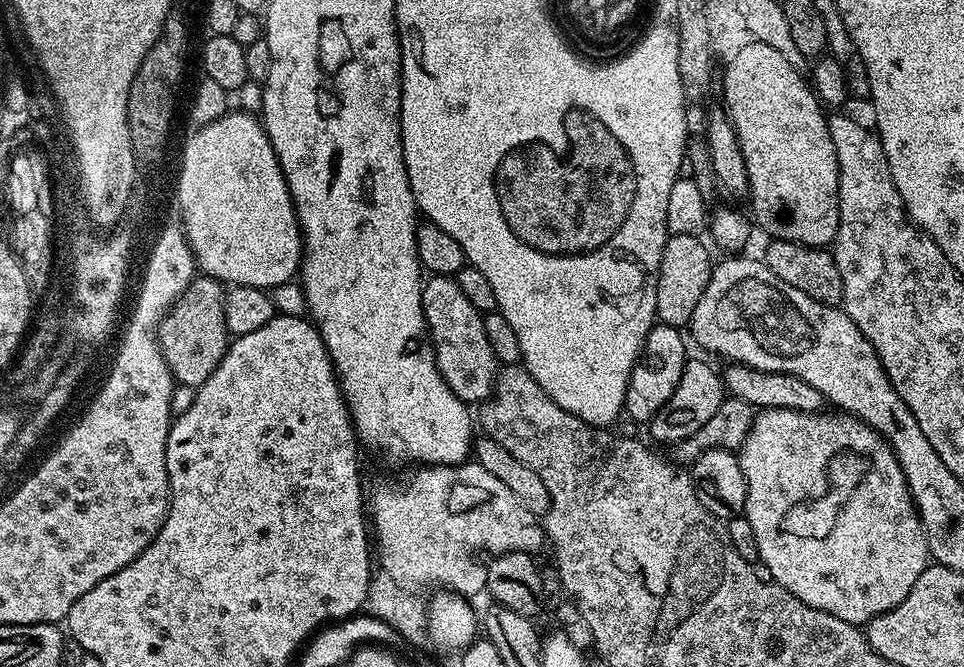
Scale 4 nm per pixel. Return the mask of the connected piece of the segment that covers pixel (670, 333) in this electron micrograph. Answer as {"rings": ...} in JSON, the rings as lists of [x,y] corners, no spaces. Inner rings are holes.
{"rings":[[[661,322],[653,324],[648,331],[648,337],[644,343],[644,349],[640,351],[640,357],[632,367],[632,373],[626,386],[626,398],[624,399],[624,412],[632,420],[647,425],[670,402],[670,394],[678,387],[678,378],[682,378],[684,363],[690,359],[690,352],[684,345],[683,331],[674,325],[666,325]]]}

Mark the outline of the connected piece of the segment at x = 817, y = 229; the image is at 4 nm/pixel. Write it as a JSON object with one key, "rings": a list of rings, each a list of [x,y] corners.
{"rings":[[[757,42],[743,47],[732,60],[727,61],[725,68],[728,69],[724,72],[724,96],[722,95],[722,103],[728,110],[728,117],[732,119],[736,137],[742,146],[742,158],[746,158],[748,190],[750,201],[752,200],[753,213],[751,212],[751,215],[754,217],[754,220],[754,215],[756,215],[757,221],[755,220],[755,223],[757,225],[760,223],[769,232],[769,237],[778,240],[789,240],[795,244],[805,244],[811,248],[827,249],[835,241],[838,234],[838,218],[840,217],[840,211],[838,210],[838,174],[840,173],[840,167],[838,166],[838,154],[834,150],[834,142],[830,138],[828,116],[821,105],[820,99],[812,91],[811,83],[805,79],[801,72],[790,66],[789,62],[786,62],[778,50]]]}

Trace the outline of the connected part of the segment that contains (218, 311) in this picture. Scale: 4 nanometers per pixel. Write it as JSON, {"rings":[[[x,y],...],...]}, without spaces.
{"rings":[[[200,274],[172,303],[161,320],[158,333],[160,349],[176,384],[197,389],[206,382],[206,378],[210,378],[210,374],[214,374],[218,362],[222,362],[230,343],[225,300],[225,285],[213,276]]]}

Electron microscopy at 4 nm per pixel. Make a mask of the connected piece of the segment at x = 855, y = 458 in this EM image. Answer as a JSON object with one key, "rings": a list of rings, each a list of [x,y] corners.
{"rings":[[[765,408],[755,413],[752,428],[740,445],[738,455],[742,474],[746,478],[746,502],[742,515],[750,522],[754,538],[758,541],[759,563],[764,564],[763,571],[776,583],[790,590],[794,598],[806,602],[806,606],[814,610],[826,610],[826,614],[834,614],[834,618],[842,618],[842,622],[864,626],[874,617],[894,610],[902,598],[910,594],[914,582],[918,582],[918,574],[922,574],[922,570],[926,570],[930,563],[926,534],[894,450],[869,424],[857,420],[855,416],[833,414],[828,410],[799,412],[786,408]]]}

